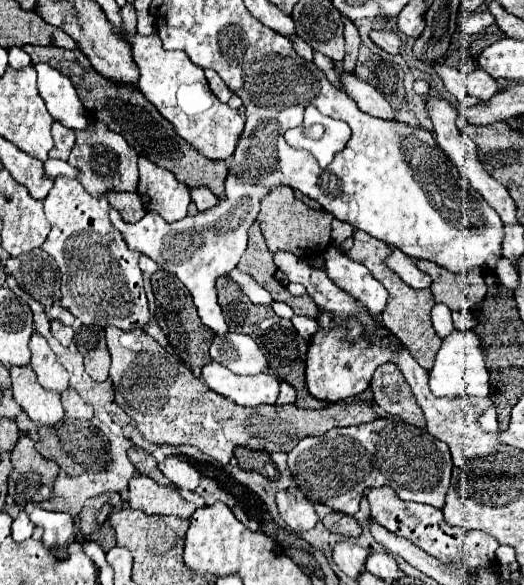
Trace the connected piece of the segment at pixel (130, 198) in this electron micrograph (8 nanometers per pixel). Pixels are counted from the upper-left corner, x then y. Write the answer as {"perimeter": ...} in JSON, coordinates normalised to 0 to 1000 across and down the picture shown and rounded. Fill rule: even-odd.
{"perimeter":[[[212,330],[204,333],[204,344],[216,357],[223,357],[242,381],[261,381],[277,368],[273,344],[261,330]]]}

